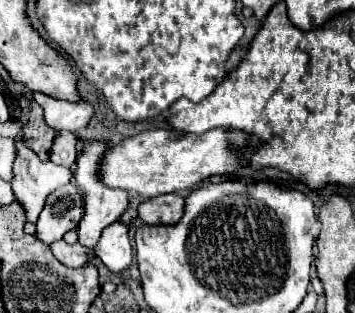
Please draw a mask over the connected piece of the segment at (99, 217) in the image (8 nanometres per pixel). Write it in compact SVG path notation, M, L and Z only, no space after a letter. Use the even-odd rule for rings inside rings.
M91 140L85 144L85 148L79 152L77 156L77 170L75 170L75 184L83 196L85 202L85 214L79 222L79 244L93 248L101 236L101 230L109 224L113 224L115 220L119 220L119 216L125 212L129 198L127 192L119 192L119 188L103 188L103 184L99 184L99 176L95 176L95 172L99 172L99 156L103 156L103 152L107 152L109 142L105 140Z

